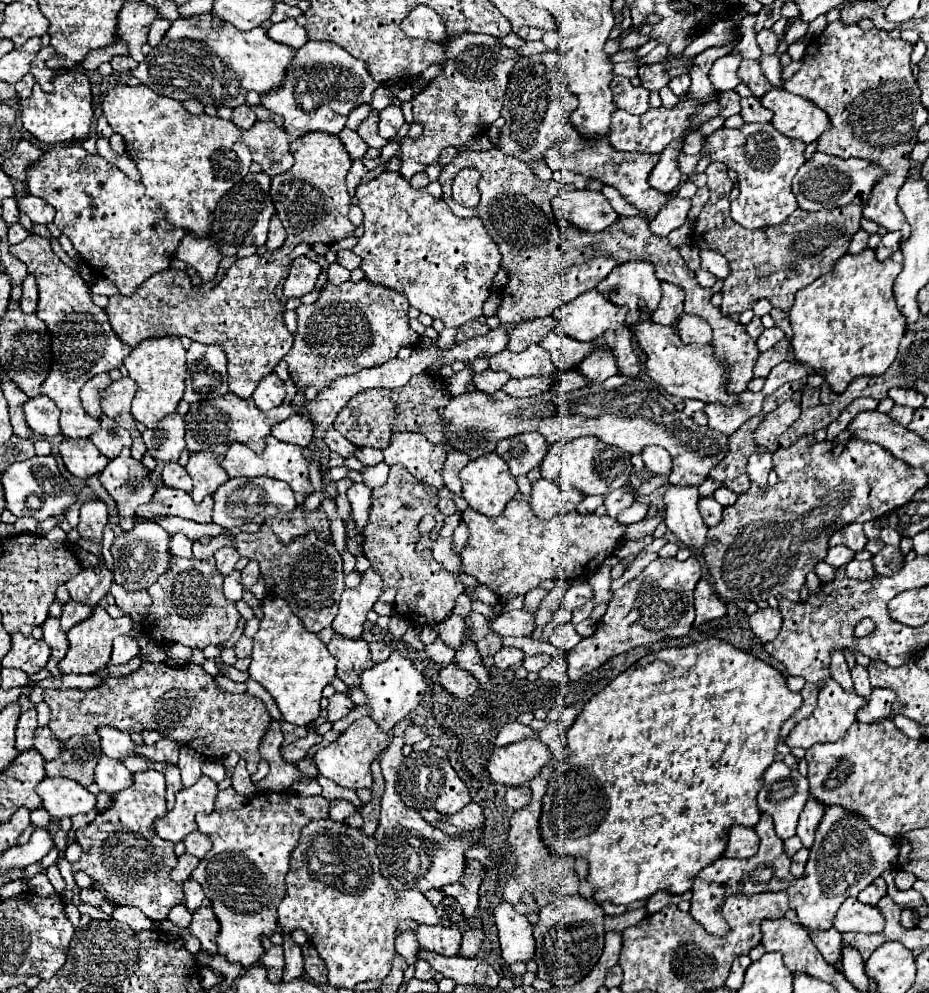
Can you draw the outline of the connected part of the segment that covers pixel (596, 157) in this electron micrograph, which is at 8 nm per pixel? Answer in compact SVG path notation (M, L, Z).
M568 122L564 126L566 131L573 131L573 134L565 140L567 146L559 146L559 152L561 152L561 160L555 164L555 171L569 170L581 172L583 176L589 176L589 178L597 178L597 180L603 180L605 184L617 188L621 192L621 196L633 204L637 210L641 210L647 220L651 220L659 208L663 208L669 200L667 200L667 194L661 194L657 190L653 190L649 184L647 184L647 176L649 172L653 170L653 166L659 162L659 156L657 154L639 154L639 152L617 152L607 140L597 140L597 142L583 142L581 136L575 132L575 129Z

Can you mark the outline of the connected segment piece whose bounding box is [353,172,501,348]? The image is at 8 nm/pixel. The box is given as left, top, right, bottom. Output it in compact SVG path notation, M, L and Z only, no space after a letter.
M383 172L375 180L359 184L355 198L363 210L365 234L359 238L353 252L363 258L361 270L365 272L365 278L373 284L403 292L413 308L431 318L439 318L445 324L439 334L439 346L451 348L455 344L457 328L483 314L483 302L489 296L493 276L501 266L499 248L487 234L481 218L457 218L441 198L433 198L425 188L411 188L409 180L401 178L397 172Z

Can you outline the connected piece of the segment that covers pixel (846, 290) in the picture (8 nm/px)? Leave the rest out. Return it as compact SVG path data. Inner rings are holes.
M865 248L861 254L845 254L831 272L819 276L813 284L797 292L795 304L789 310L789 322L793 328L793 354L797 362L809 364L815 372L819 372L831 384L833 392L845 392L853 378L881 376L895 360L899 342L907 330L907 320L903 320L893 296L893 284L901 270L901 264L893 262L891 258L879 262L875 252Z

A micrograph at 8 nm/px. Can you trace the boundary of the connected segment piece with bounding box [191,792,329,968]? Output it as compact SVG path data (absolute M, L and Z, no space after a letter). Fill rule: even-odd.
M261 792L239 810L215 810L197 816L199 832L213 840L213 848L191 878L203 886L213 902L213 912L221 924L217 952L229 962L249 968L263 956L261 936L273 936L277 930L277 906L285 898L289 856L299 842L301 830L321 818L329 818L329 802L323 796L297 796L291 792ZM273 800L288 800L288 810L281 810Z

